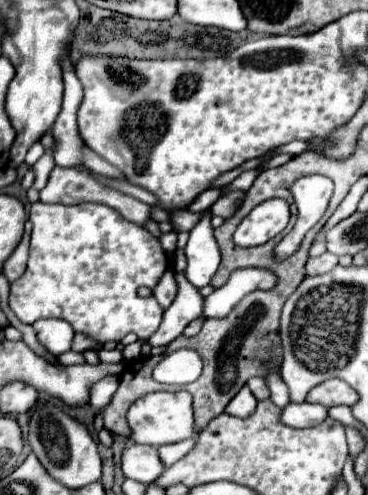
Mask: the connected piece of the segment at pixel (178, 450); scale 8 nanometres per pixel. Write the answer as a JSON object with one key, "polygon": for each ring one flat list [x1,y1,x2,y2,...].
{"polygon":[[189,438,189,440,181,440,181,442,175,442,175,444,165,444,165,446,159,446,159,458,163,462,165,468,173,466,177,460,181,460,191,448,195,446,195,438]]}

